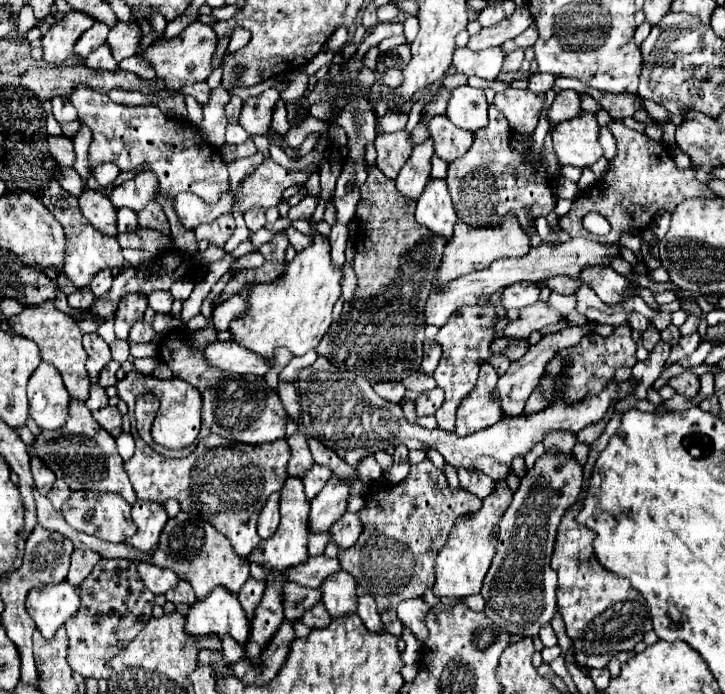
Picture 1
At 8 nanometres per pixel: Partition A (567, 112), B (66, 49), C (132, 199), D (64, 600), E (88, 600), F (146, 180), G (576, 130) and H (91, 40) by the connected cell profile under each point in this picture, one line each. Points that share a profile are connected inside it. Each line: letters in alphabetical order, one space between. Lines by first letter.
A
B
C F
D
E
G
H

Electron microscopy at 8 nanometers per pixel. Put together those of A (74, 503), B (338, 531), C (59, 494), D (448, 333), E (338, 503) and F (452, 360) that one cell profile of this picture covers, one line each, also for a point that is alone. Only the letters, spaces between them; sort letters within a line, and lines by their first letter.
A
B
C
D F
E

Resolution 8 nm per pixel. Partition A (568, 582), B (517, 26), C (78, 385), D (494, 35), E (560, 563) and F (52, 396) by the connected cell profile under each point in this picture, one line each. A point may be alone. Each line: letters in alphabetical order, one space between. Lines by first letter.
A E
B D
C
F

